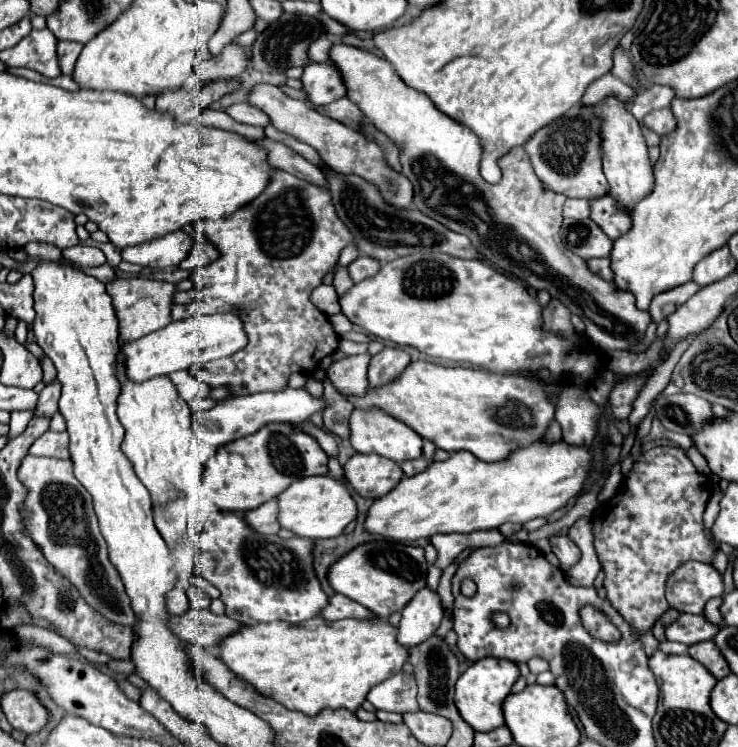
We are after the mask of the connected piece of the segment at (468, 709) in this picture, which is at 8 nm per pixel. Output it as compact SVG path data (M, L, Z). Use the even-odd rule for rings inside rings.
M485 657L473 663L455 685L455 701L461 717L475 729L475 731L491 731L505 725L503 717L503 701L511 693L513 683L519 679L519 667L509 659L495 659Z

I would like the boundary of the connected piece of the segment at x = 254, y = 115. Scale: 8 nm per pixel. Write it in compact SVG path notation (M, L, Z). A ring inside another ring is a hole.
M247 103L231 105L231 107L225 109L225 113L227 113L229 117L233 117L235 121L239 121L239 123L257 125L257 127L267 127L267 125L269 125L269 117L267 117L263 111L251 107L251 105L247 105Z

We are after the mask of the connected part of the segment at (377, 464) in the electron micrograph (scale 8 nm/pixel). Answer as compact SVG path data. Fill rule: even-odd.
M355 453L345 463L345 477L365 499L377 499L389 493L403 477L401 467L377 453Z

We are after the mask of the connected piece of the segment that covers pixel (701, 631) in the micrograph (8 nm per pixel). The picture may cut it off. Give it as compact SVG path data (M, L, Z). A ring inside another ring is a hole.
M681 613L681 617L665 629L665 637L667 637L667 641L695 645L705 639L713 639L717 635L717 631L719 629L715 625L711 625L709 621L705 621L703 615Z

